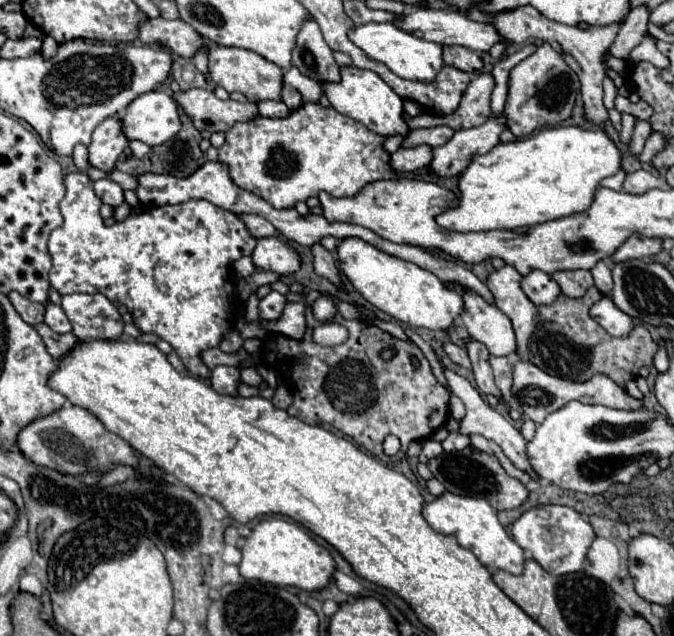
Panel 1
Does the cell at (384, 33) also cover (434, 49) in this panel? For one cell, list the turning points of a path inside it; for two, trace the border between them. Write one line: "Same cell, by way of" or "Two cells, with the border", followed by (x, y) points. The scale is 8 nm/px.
Same cell, by way of (409, 43)

